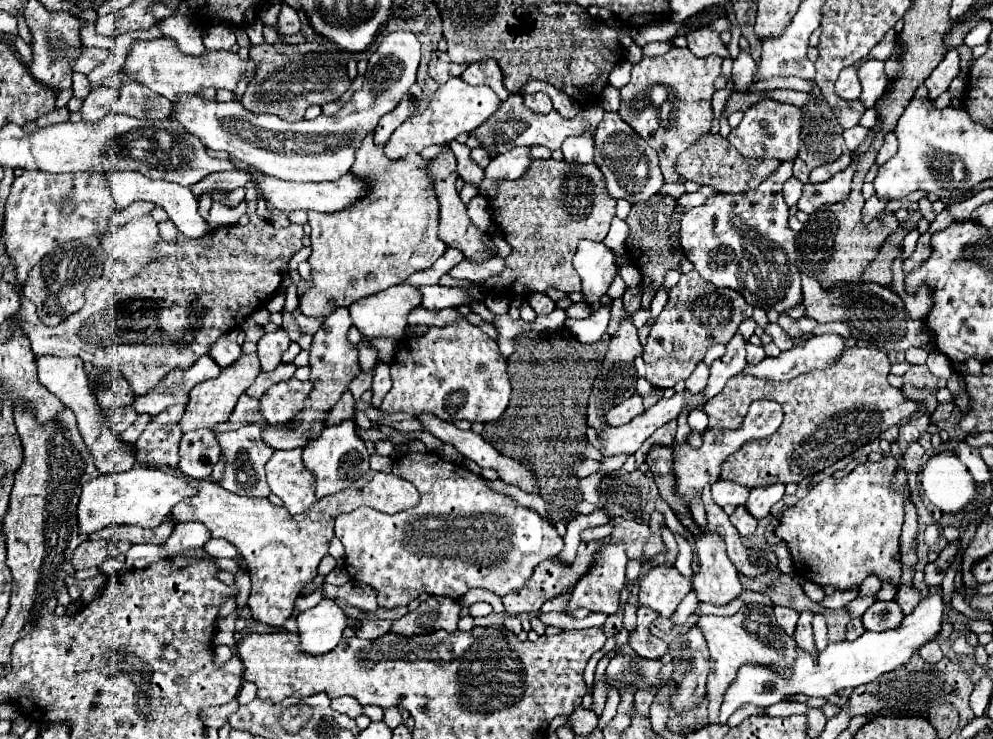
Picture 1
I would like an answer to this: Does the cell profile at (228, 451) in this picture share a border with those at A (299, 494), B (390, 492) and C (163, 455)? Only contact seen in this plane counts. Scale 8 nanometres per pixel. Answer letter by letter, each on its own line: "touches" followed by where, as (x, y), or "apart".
A: touches (265, 472)
B: touches (238, 493)
C: apart

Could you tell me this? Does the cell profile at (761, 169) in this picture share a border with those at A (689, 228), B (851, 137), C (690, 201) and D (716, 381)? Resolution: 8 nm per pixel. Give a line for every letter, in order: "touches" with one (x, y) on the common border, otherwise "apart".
A: touches (753, 188)
B: apart
C: touches (711, 186)
D: apart

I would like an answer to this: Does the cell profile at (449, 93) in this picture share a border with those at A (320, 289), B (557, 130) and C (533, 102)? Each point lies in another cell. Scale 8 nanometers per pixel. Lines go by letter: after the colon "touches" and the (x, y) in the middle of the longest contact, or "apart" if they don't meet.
A: touches (398, 158)
B: touches (488, 118)
C: apart

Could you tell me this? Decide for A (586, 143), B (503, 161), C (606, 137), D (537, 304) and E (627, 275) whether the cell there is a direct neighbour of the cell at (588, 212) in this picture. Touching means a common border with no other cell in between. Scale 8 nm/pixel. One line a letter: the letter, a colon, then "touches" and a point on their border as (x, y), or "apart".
A: touches (577, 161)
B: touches (510, 179)
C: touches (605, 181)
D: touches (536, 292)
E: apart

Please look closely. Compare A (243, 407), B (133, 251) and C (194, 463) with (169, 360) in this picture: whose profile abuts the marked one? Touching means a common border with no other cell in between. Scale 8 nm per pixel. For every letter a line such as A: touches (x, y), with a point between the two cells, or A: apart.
A: apart
B: touches (140, 268)
C: apart

